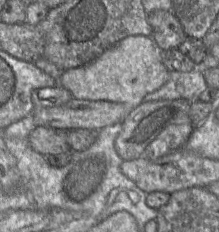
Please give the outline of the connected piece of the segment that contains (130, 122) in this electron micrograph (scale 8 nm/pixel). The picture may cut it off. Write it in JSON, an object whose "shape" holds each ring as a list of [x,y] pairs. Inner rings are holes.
{"shape":[[[185,99],[142,102],[121,123],[121,131],[115,140],[115,149],[123,160],[134,160],[142,156],[146,147],[165,129],[173,125],[190,122],[191,102]]]}

